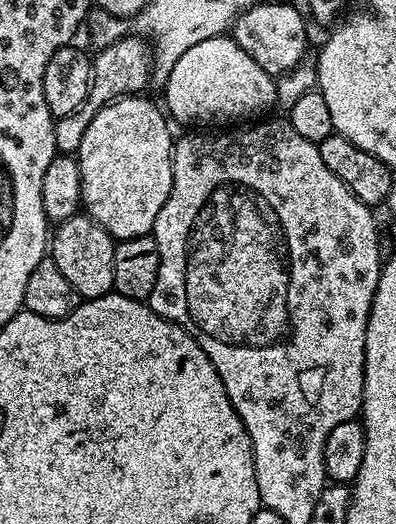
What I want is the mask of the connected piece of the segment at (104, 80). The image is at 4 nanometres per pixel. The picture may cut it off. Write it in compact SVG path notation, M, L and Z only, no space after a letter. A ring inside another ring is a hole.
M135 34L123 36L118 42L99 49L92 56L92 81L90 90L86 94L86 102L82 102L82 106L78 106L78 110L70 114L55 117L54 142L57 153L79 153L82 146L82 134L86 134L86 126L94 122L94 114L98 114L98 110L122 99L123 96L143 93L145 91L143 88L152 80L153 63L154 52L149 41Z

